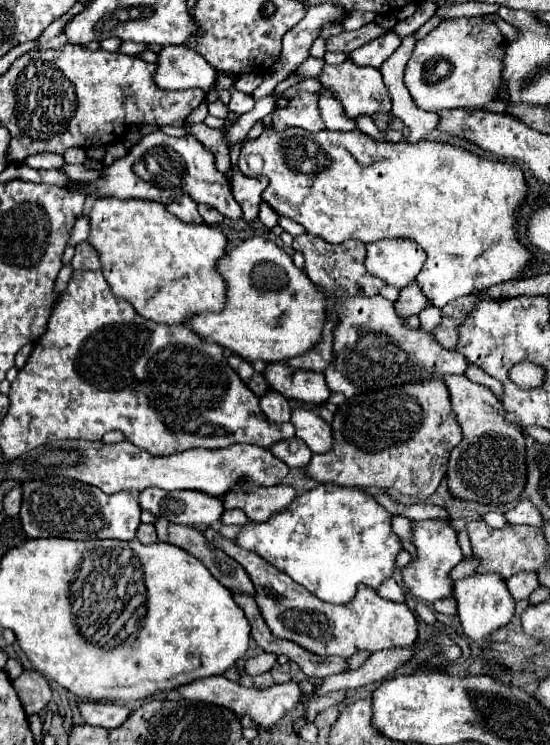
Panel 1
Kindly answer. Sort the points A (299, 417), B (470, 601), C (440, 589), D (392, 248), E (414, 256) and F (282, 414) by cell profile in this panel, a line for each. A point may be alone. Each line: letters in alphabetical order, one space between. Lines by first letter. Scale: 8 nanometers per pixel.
A
B
C
D E
F

